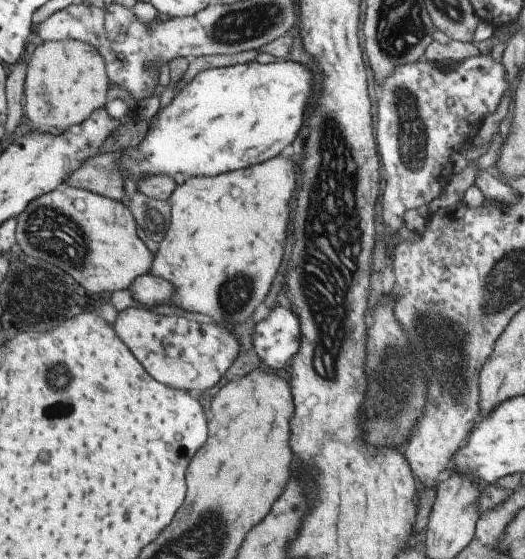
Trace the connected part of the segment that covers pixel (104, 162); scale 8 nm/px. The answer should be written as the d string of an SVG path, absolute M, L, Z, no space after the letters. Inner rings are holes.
M121 151L97 153L95 157L85 159L75 171L69 173L65 183L119 201L129 209L131 198L124 193L123 178L115 169L119 155Z

